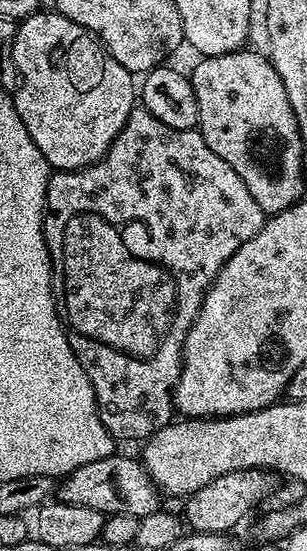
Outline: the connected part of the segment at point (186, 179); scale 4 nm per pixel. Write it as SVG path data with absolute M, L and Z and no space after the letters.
M136 107L131 110L129 119L125 119L125 127L121 127L117 139L113 139L109 151L100 161L95 161L92 165L86 165L84 169L64 169L52 172L47 184L47 208L43 214L43 234L45 235L47 250L51 256L51 268L63 268L65 223L69 223L69 219L73 219L73 215L78 213L96 213L111 222L111 224L120 227L126 227L130 221L136 221L137 224L144 225L147 228L147 237L151 240L150 260L166 269L175 281L175 329L171 331L170 337L167 337L167 342L164 342L163 349L159 351L154 364L141 365L136 361L128 361L126 357L120 357L119 352L113 347L103 347L98 343L71 342L81 367L85 367L85 375L89 375L89 383L93 383L95 402L99 408L99 418L105 427L105 431L109 431L109 435L114 437L116 442L119 443L123 443L123 441L139 441L138 443L143 443L161 427L172 424L173 390L175 384L179 382L179 372L183 366L183 344L187 338L187 333L190 331L195 317L199 314L199 308L203 305L203 297L207 294L208 287L215 281L215 276L221 271L224 263L239 250L241 243L249 243L249 239L253 239L253 235L257 235L261 231L265 214L262 207L257 203L257 199L253 199L253 195L249 195L249 187L245 187L245 183L241 183L241 175L237 175L237 171L233 171L233 167L229 167L229 163L225 163L225 159L221 159L221 155L217 155L210 149L205 143L205 139L199 134L198 128L174 129L173 127L165 127L165 123L161 123L161 119L153 119L153 115L149 115L149 111L142 107Z

